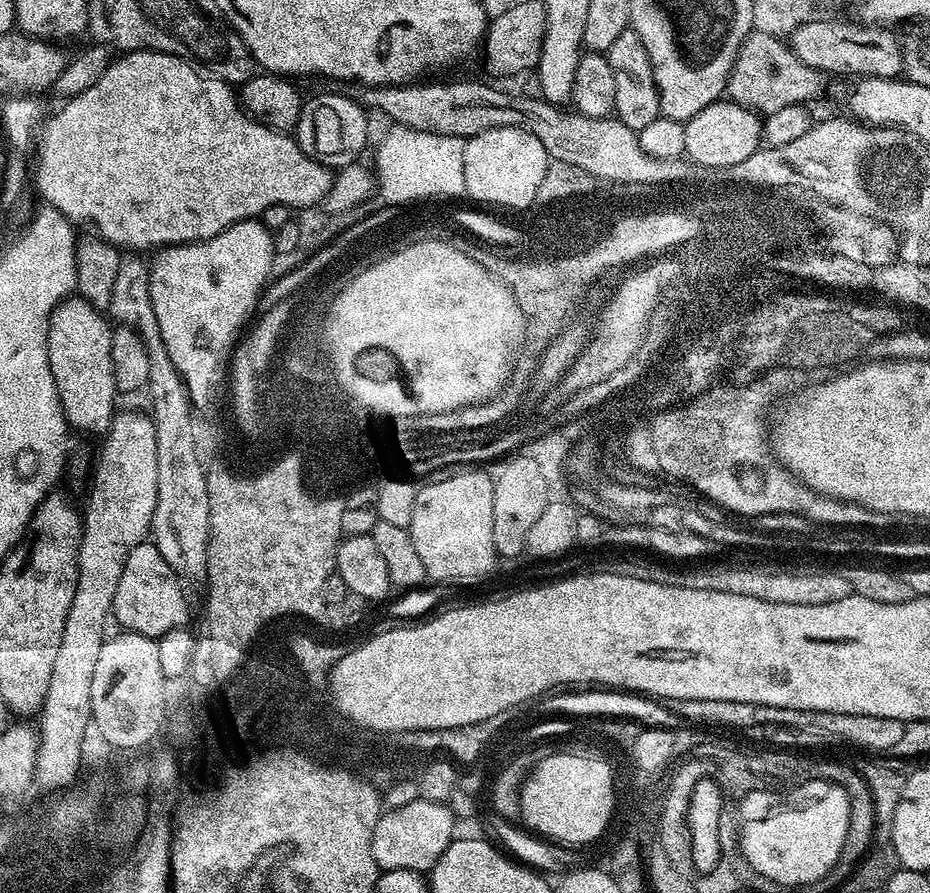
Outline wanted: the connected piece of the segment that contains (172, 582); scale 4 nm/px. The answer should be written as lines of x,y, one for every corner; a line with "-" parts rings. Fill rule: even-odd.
152,542
134,546
126,558
126,566
122,566
122,578
118,578
118,586
114,590
112,616
120,623
119,627
125,632
137,632
143,636
158,638
175,628
185,627
188,621
188,596
184,593
185,585
181,578
166,564
165,558
159,553

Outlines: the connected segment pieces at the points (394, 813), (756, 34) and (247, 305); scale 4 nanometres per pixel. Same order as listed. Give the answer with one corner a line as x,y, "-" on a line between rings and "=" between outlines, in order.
417,800
401,808
385,811
374,826
372,835
372,853
377,869
410,870
427,873
442,858
442,854
451,846
448,840
449,817
444,808
433,804
420,804
=
754,30
739,48
738,58
728,76
727,97
744,108
768,115
785,106
811,104
823,96
827,75
806,66
781,38
=
263,219
243,220
224,228
212,240
169,244
153,256
148,270
149,292
158,329
170,361
184,380
191,407
199,410
215,398
220,383
225,383
240,327
269,283
273,233

